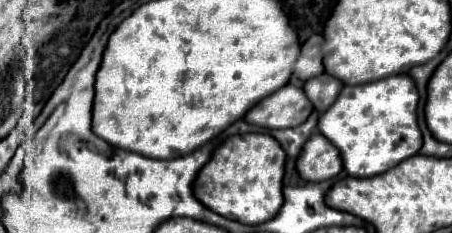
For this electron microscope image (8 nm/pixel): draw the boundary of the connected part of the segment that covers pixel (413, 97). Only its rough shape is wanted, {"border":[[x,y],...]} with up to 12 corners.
{"border":[[408,74],[344,86],[318,128],[348,176],[418,154]]}

